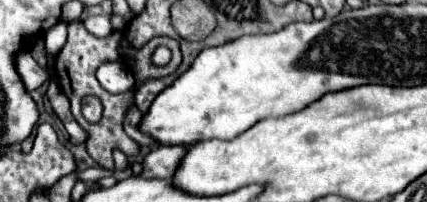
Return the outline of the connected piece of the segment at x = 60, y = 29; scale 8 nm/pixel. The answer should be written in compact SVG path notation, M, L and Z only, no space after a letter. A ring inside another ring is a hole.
M59 21L53 29L49 29L45 33L45 45L53 55L57 55L61 51L65 41L67 41L67 21Z

